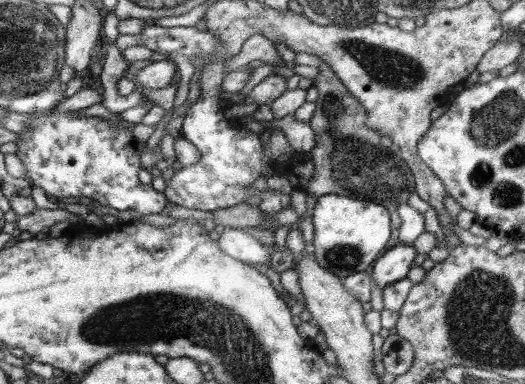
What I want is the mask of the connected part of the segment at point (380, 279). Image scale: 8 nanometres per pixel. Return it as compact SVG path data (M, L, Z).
M398 243L386 250L379 260L374 262L374 272L371 274L374 284L383 289L406 279L416 255L412 244L408 246Z

